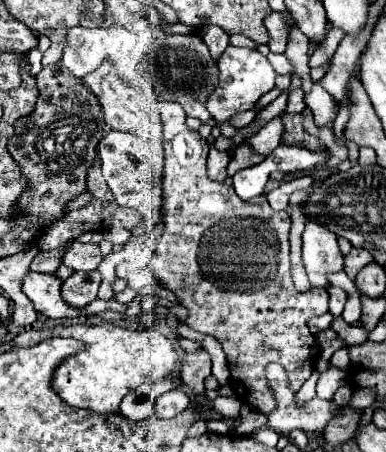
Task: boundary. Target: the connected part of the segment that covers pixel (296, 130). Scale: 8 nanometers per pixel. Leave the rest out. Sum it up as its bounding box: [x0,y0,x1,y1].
[283,114,321,150]

